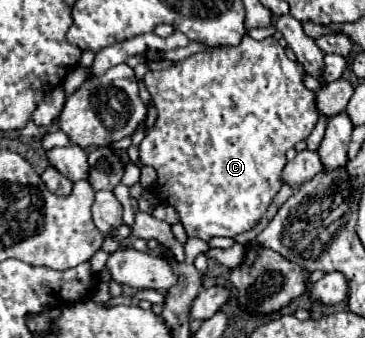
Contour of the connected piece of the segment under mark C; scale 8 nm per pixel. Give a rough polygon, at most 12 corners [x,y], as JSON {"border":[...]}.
{"border":[[271,36],[147,72],[139,164],[187,236],[237,236],[317,120]]}

